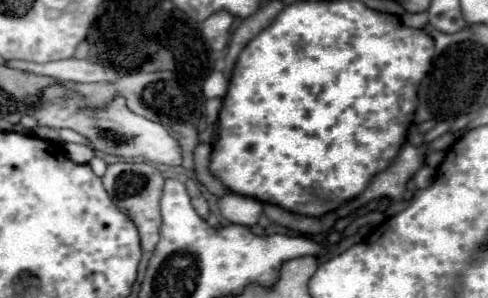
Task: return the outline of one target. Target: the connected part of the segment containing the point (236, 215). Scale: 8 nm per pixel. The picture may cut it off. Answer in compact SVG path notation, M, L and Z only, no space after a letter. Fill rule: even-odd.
M230 192L224 198L220 198L220 210L228 222L250 226L250 224L256 224L256 220L260 218L262 202Z

